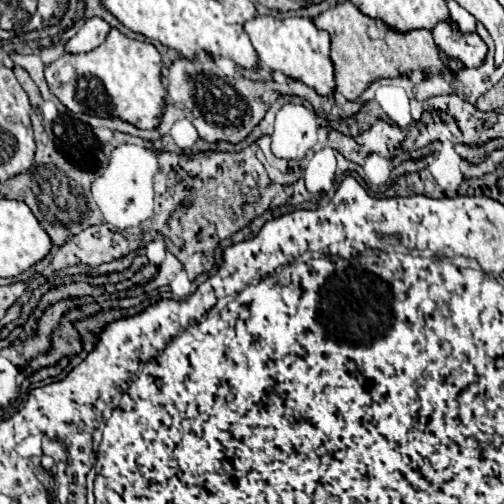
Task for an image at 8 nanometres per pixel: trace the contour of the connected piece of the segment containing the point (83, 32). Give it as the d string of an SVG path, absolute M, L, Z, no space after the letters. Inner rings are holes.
M88 18L86 24L80 28L80 32L66 42L64 50L68 54L90 52L90 50L98 48L104 42L104 38L108 36L108 32L110 32L108 22L104 22L102 18Z

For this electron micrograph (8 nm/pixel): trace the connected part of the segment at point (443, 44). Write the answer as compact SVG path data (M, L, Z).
M440 22L432 36L442 52L446 52L450 58L460 60L466 68L478 68L486 62L488 46L482 42L478 34L466 34L466 32L454 32L450 24Z

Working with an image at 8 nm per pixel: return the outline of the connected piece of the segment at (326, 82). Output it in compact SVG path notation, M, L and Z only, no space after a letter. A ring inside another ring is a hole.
M256 16L254 20L246 22L246 32L252 40L258 58L270 68L278 70L288 78L300 80L306 86L314 88L320 96L330 96L336 90L334 82L334 68L330 60L330 34L316 28L312 20L306 18L274 18L274 16Z

